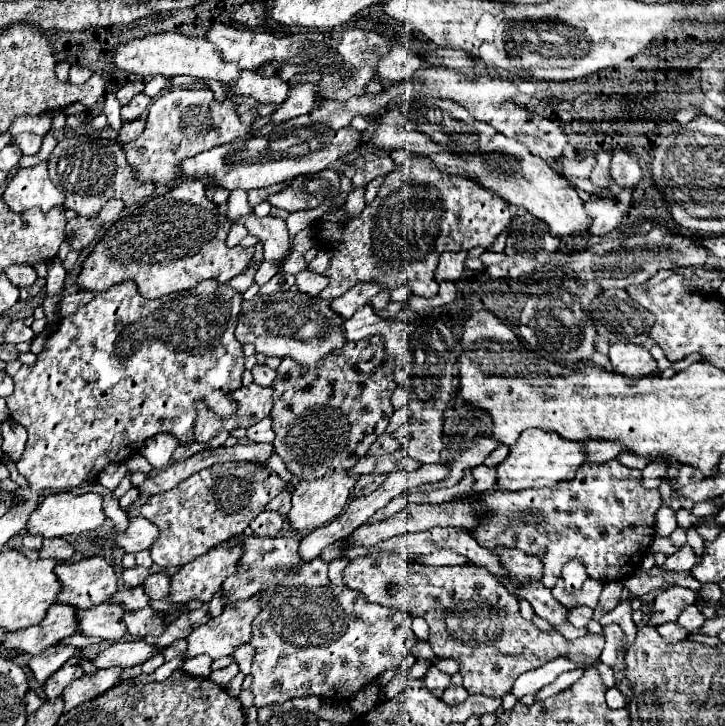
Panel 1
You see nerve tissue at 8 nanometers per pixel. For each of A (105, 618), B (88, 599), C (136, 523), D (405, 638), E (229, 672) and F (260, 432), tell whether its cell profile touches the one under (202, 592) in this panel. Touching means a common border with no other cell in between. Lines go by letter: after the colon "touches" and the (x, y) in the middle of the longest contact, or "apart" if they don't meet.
A: apart
B: apart
C: apart
D: touches (236, 565)
E: apart
F: apart

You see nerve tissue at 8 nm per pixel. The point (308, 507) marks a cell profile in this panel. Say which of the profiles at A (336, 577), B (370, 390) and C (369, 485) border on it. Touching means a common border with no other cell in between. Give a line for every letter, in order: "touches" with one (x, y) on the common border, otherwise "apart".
A: apart
B: touches (321, 476)
C: touches (353, 486)

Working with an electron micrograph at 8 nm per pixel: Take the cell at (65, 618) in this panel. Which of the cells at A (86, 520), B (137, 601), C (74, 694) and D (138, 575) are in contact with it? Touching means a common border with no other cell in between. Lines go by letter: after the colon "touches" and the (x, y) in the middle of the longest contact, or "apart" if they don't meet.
A: apart
B: apart
C: apart
D: apart

